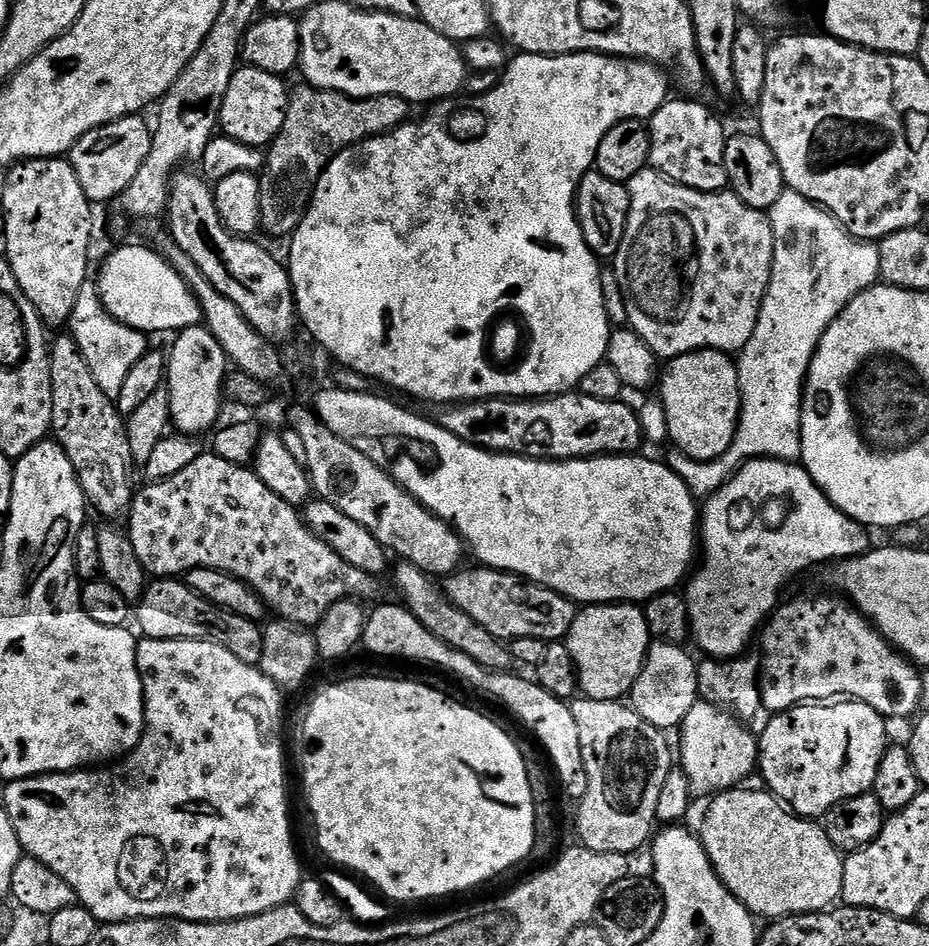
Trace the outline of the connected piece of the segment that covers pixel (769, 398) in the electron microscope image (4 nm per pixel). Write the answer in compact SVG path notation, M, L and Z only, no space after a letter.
M785 190L779 202L770 209L770 219L774 234L774 262L770 286L764 305L760 307L760 317L754 326L754 334L738 356L740 392L744 397L740 427L736 430L730 450L719 460L683 462L684 464L675 465L674 468L688 483L688 489L700 498L717 492L732 479L742 464L753 458L789 462L801 459L800 437L802 425L806 420L806 381L820 339L855 296L867 292L880 280L879 247L875 243L857 240L851 236L831 212L812 203L805 196Z

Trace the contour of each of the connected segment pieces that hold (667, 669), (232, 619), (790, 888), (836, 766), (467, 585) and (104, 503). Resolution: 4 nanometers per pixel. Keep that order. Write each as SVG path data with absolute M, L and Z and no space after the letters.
M653 643L648 649L648 656L645 658L642 670L632 687L630 693L631 707L635 708L639 716L646 718L646 722L650 722L655 728L661 730L667 730L667 728L679 729L683 720L689 714L691 708L695 706L700 696L700 679L696 673L697 667L697 661L692 661L691 654L679 643Z
M160 578L155 581L160 593L153 600L148 600L140 609L135 609L134 620L144 624L143 635L149 640L213 640L226 646L242 662L259 665L263 658L264 634L261 625L254 620L247 620L238 614L229 612L203 600L192 591L187 583L176 578Z
M746 787L729 788L712 796L712 805L698 829L700 843L710 858L717 878L731 890L738 902L747 906L753 917L765 916L768 922L807 912L829 911L844 894L845 857L833 846L815 819L797 816L767 790L755 792Z
M861 700L809 702L771 717L764 737L759 737L759 771L763 772L878 772L890 747L885 717Z
M465 567L457 570L443 581L442 588L458 610L470 614L478 626L490 630L498 639L511 642L520 638L540 638L549 642L565 639L574 626L578 608L560 592L545 588L543 584L525 582L510 572L499 572L496 568Z
M75 335L60 336L50 344L55 439L64 447L87 503L106 516L120 516L132 504L134 461L128 425L113 397L98 386L80 352Z

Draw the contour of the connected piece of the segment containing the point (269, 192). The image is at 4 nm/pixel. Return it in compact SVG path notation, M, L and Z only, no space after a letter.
M303 87L291 93L286 122L266 156L266 173L272 181L269 184L267 181L262 196L262 228L272 236L288 238L296 231L320 176L337 154L369 136L379 136L385 130L398 128L409 119L409 101L400 96L355 100L341 92Z

